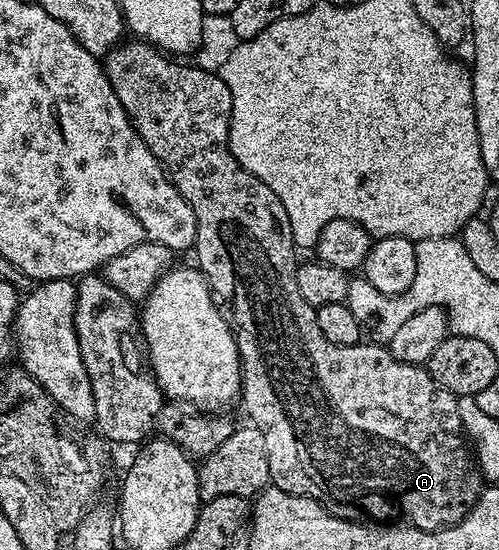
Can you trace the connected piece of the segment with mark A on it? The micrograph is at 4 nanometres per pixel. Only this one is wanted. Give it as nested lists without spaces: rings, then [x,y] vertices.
[[[126,42],[118,43],[106,52],[103,56],[103,69],[105,77],[111,82],[111,90],[115,90],[115,98],[119,98],[119,102],[123,106],[123,110],[127,114],[130,124],[133,125],[134,130],[139,134],[139,138],[143,138],[143,142],[147,146],[147,150],[151,150],[151,154],[155,154],[155,158],[161,163],[162,169],[167,173],[173,185],[179,190],[179,194],[193,207],[195,214],[195,222],[197,223],[197,242],[195,245],[195,253],[197,252],[196,265],[201,269],[205,275],[205,280],[209,283],[209,289],[213,295],[215,306],[219,310],[219,314],[224,320],[229,323],[229,329],[237,338],[237,349],[241,354],[241,385],[243,387],[243,401],[245,400],[245,408],[249,411],[249,416],[252,423],[263,434],[263,442],[267,442],[267,466],[269,467],[269,478],[273,488],[283,490],[287,494],[295,494],[296,496],[309,496],[312,500],[319,500],[322,502],[330,502],[329,500],[357,500],[357,504],[365,512],[373,512],[372,519],[377,522],[385,522],[390,519],[389,516],[393,511],[398,508],[402,512],[404,519],[416,525],[417,528],[427,529],[429,531],[436,531],[439,528],[447,528],[451,524],[457,524],[462,518],[469,513],[477,502],[478,496],[483,491],[483,477],[475,463],[474,457],[471,455],[470,449],[463,443],[463,429],[461,427],[461,419],[459,418],[459,410],[457,409],[458,397],[454,396],[452,392],[448,392],[445,388],[440,388],[436,382],[429,376],[428,371],[424,367],[415,364],[403,364],[392,358],[388,347],[374,344],[372,342],[362,342],[355,346],[335,346],[335,342],[327,342],[327,338],[323,338],[323,333],[319,330],[319,322],[317,321],[317,309],[310,306],[303,298],[303,294],[299,294],[299,286],[297,285],[297,270],[299,267],[298,249],[293,243],[293,235],[291,234],[291,226],[287,218],[287,210],[283,210],[283,202],[277,195],[275,195],[268,186],[259,178],[255,178],[249,171],[242,168],[237,160],[231,154],[229,149],[229,120],[231,119],[231,110],[233,103],[231,102],[231,90],[227,90],[227,82],[221,80],[220,75],[216,71],[205,71],[198,66],[191,66],[185,68],[180,72],[175,65],[172,64],[172,59],[166,58],[158,49],[150,46],[145,42],[133,42],[137,44],[125,44]]]

